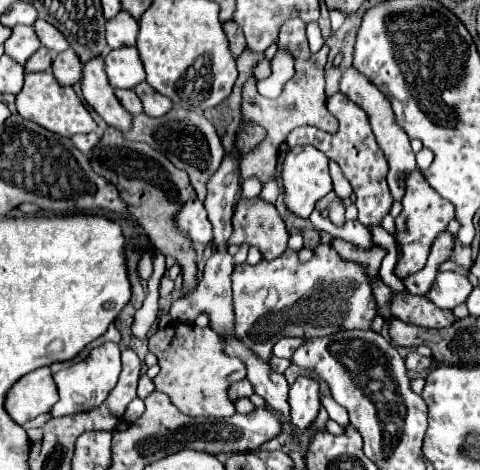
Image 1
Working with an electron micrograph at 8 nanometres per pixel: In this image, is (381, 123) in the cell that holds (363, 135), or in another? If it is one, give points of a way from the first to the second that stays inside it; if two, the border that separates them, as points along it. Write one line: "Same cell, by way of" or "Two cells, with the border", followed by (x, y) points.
Two cells, with the border (340, 91), (353, 102), (356, 102), (368, 114), (377, 144), (385, 153), (385, 158), (389, 163), (386, 179), (394, 200)

